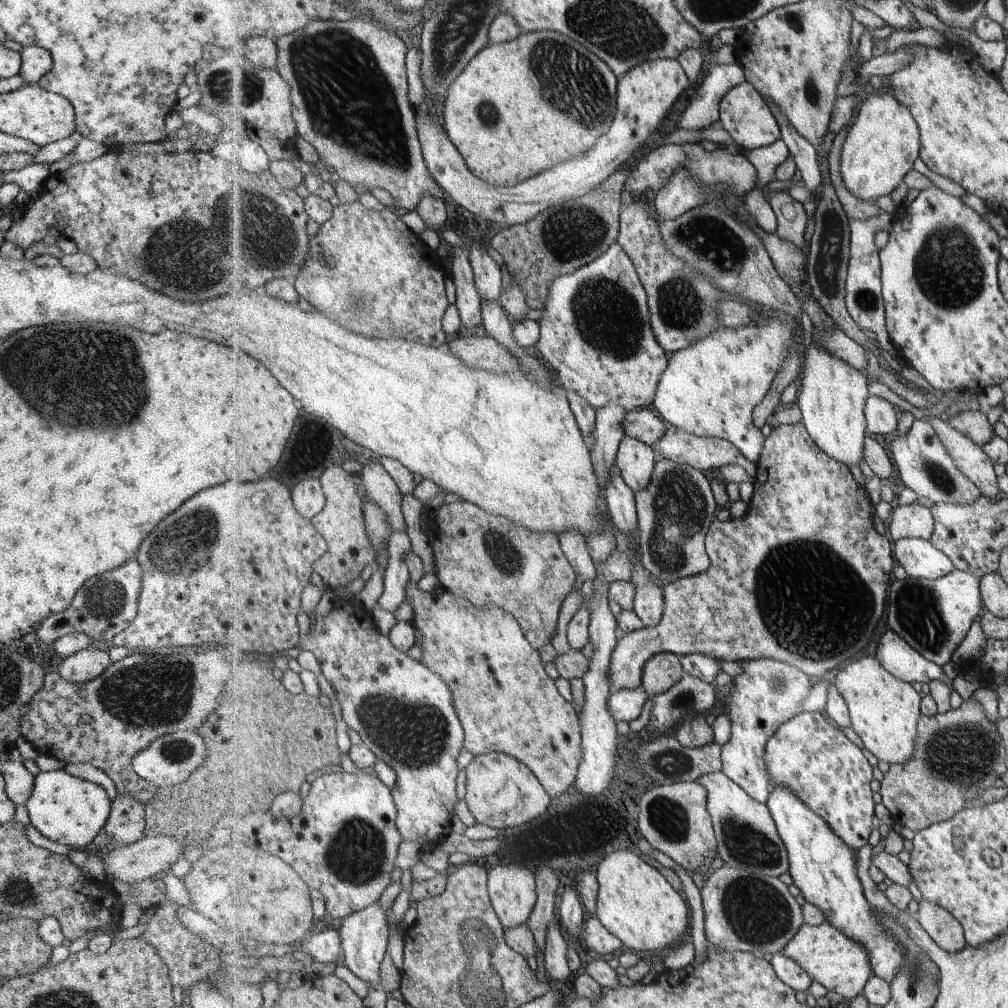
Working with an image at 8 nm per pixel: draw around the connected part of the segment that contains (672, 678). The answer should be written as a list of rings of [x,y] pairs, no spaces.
[[[659,653],[650,658],[642,678],[642,688],[649,697],[666,693],[684,677],[682,658],[675,653]]]

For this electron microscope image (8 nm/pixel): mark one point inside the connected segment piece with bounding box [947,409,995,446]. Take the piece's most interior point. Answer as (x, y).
(974, 423)

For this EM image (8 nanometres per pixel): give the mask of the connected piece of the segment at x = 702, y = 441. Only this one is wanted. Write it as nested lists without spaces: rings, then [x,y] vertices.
[[[671,424],[663,438],[657,442],[659,451],[672,461],[679,464],[688,464],[694,466],[697,470],[711,470],[711,468],[722,469],[729,465],[738,465],[747,470],[749,476],[755,478],[757,466],[749,461],[739,450],[739,447],[730,440],[722,438],[698,437],[696,434],[687,432]]]

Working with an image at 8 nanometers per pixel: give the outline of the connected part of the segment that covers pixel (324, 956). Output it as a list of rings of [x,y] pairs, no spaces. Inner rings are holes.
[[[326,929],[320,933],[312,934],[307,942],[297,947],[306,951],[313,959],[323,964],[335,964],[341,956],[342,938],[339,929]]]

